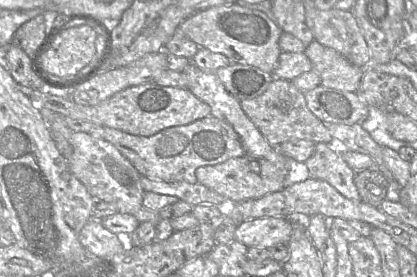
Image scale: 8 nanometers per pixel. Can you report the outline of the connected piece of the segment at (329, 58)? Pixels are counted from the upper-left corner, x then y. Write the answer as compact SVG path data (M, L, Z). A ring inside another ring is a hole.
M315 39L306 47L305 55L312 64L321 85L356 92L362 79L364 68L354 65L334 49L323 46Z

